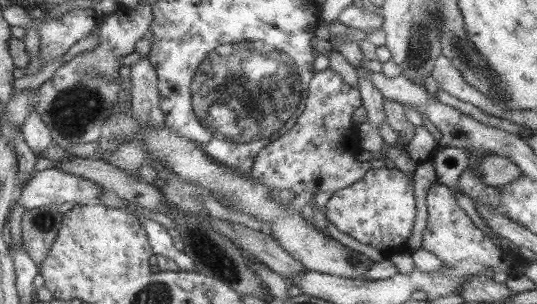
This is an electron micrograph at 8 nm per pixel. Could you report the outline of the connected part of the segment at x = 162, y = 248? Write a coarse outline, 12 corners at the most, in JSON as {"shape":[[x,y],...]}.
{"shape":[[133,215],[147,232],[152,254],[171,259],[183,271],[197,272],[193,261],[174,247],[167,229]]}

